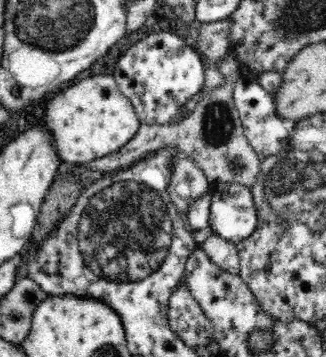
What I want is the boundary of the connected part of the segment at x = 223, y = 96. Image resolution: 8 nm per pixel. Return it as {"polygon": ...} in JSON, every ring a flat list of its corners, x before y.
{"polygon":[[223,81,216,88,205,92,202,99,196,103,195,109,189,116,183,118,182,121,173,124,165,124,163,126,140,123,137,135,127,142,123,148,119,148,117,152,105,156,105,158,97,158,97,160,93,160,93,162,89,162,89,164,81,165,101,171,109,171,110,169,118,167,127,168,143,158,147,152,159,151,163,148,177,148,185,157,194,160,194,163,204,172,210,184,214,182,239,183,251,189,259,176,259,172,261,172,261,159,255,154,247,137,245,137,242,120,238,108,235,106,232,92,233,86]]}

